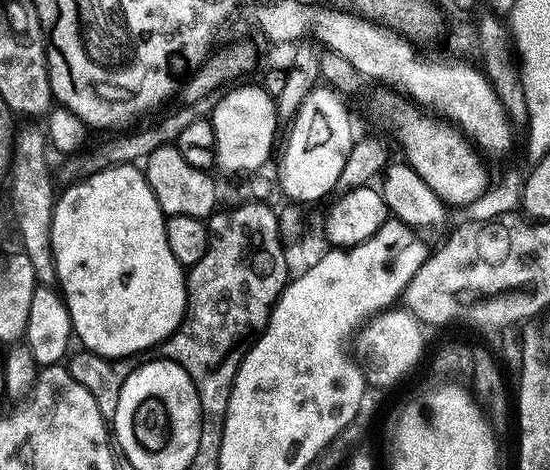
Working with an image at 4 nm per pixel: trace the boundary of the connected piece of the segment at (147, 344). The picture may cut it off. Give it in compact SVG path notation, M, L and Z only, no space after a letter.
M135 163L102 169L59 193L52 218L58 291L72 319L75 339L81 340L87 351L109 358L132 358L135 352L163 345L184 320L188 307L186 272L166 242L165 219L154 190Z

